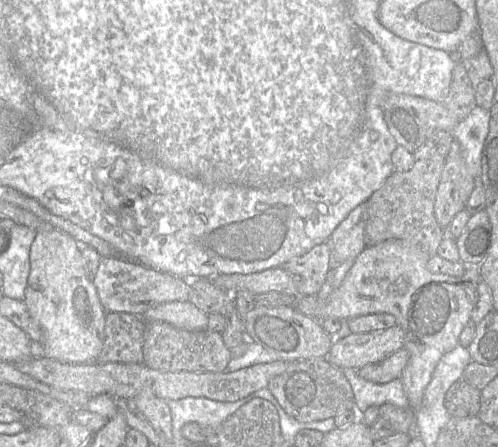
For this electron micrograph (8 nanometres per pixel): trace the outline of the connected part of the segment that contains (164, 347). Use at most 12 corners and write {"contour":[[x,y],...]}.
{"contour":[[146,322],[144,363],[162,372],[225,372],[219,332]]}

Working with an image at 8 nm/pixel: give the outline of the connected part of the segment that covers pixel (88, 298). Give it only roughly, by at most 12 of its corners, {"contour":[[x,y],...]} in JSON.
{"contour":[[37,231],[24,302],[44,357],[96,363],[106,311],[80,243]]}

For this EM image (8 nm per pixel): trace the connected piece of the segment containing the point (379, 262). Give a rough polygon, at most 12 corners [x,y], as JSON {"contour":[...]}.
{"contour":[[420,246],[365,247],[321,321],[395,317],[409,352],[401,381],[421,406],[433,371],[478,300],[476,269],[433,274]]}

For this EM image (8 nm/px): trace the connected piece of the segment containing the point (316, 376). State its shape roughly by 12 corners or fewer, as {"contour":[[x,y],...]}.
{"contour":[[327,358],[288,362],[268,389],[299,422],[355,409]]}

